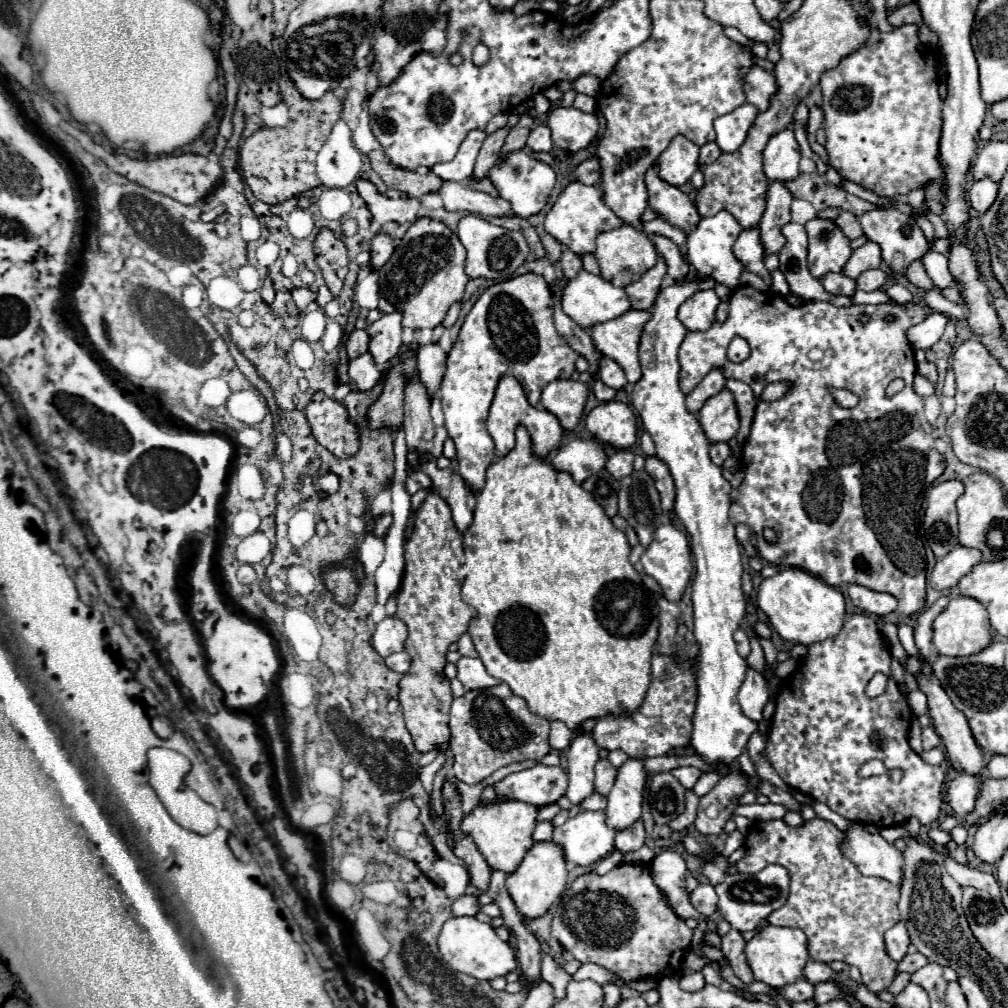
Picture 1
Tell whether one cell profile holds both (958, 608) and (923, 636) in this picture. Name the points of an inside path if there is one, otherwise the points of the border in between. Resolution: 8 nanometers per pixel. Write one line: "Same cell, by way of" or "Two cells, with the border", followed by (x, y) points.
Two cells, with the border (941, 655), (940, 651), (937, 651), (936, 645), (932, 642), (933, 621), (936, 620), (936, 618), (948, 607), (949, 601), (953, 598), (953, 594)

